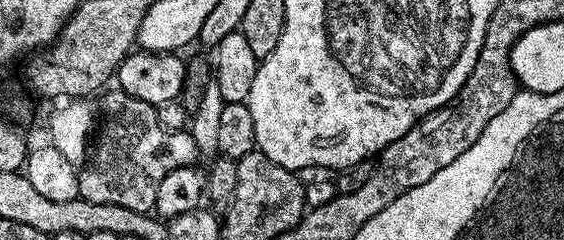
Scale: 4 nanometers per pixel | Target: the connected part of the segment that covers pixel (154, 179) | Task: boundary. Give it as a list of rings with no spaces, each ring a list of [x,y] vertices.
[[[120,90],[106,92],[102,93],[103,121],[98,121],[89,159],[78,169],[79,199],[109,202],[109,206],[125,206],[129,210],[150,213],[155,207],[161,178],[178,168],[192,167],[201,153],[190,131],[163,129],[156,107],[149,102]]]

